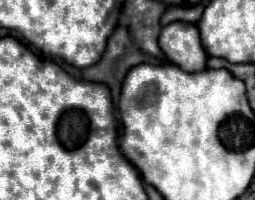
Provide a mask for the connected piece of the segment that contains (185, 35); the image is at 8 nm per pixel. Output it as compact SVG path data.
M166 24L160 32L160 48L176 66L186 72L200 72L206 68L206 52L202 48L196 24Z

